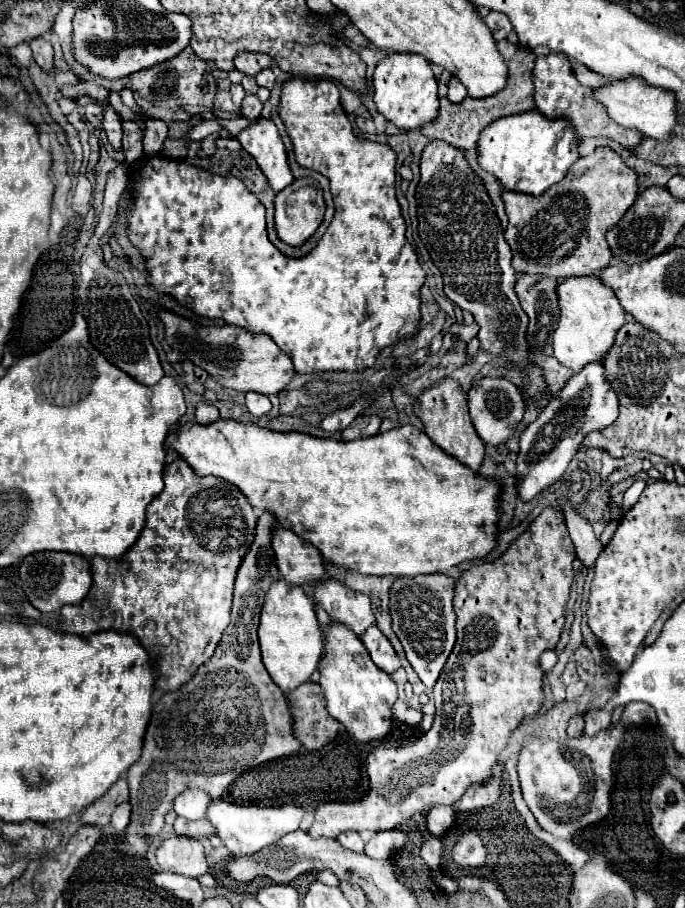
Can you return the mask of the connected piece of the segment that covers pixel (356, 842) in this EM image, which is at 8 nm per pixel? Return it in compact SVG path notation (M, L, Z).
M344 833L344 835L340 835L338 837L338 841L346 847L346 849L352 849L352 851L356 851L356 853L362 853L362 849L364 849L364 843L362 843L362 839L358 837L358 833Z

